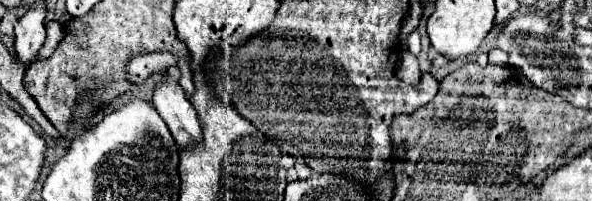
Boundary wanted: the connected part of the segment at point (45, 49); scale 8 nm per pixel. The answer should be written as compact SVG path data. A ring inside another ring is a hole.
M58 21L46 23L46 41L38 53L38 59L48 59L58 47L58 43L62 41L62 37L64 37L64 27Z

